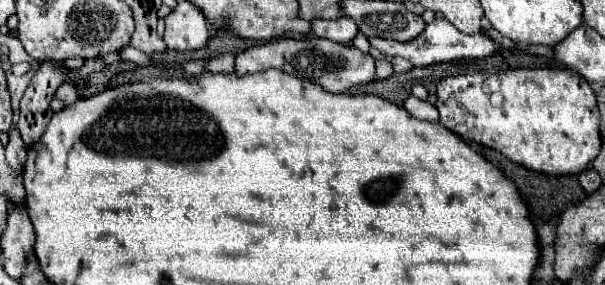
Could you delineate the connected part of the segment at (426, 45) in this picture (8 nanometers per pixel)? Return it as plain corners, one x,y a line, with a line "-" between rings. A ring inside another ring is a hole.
446,18
434,20
432,24
426,24
424,32
412,42
392,42
392,40
384,40
384,38
368,38
368,42
374,48
378,48
382,54
408,58
414,66
428,66
428,64
450,62
450,60
460,60
460,58
486,58
502,48
500,42
490,40
484,34
464,34
464,32
456,30

